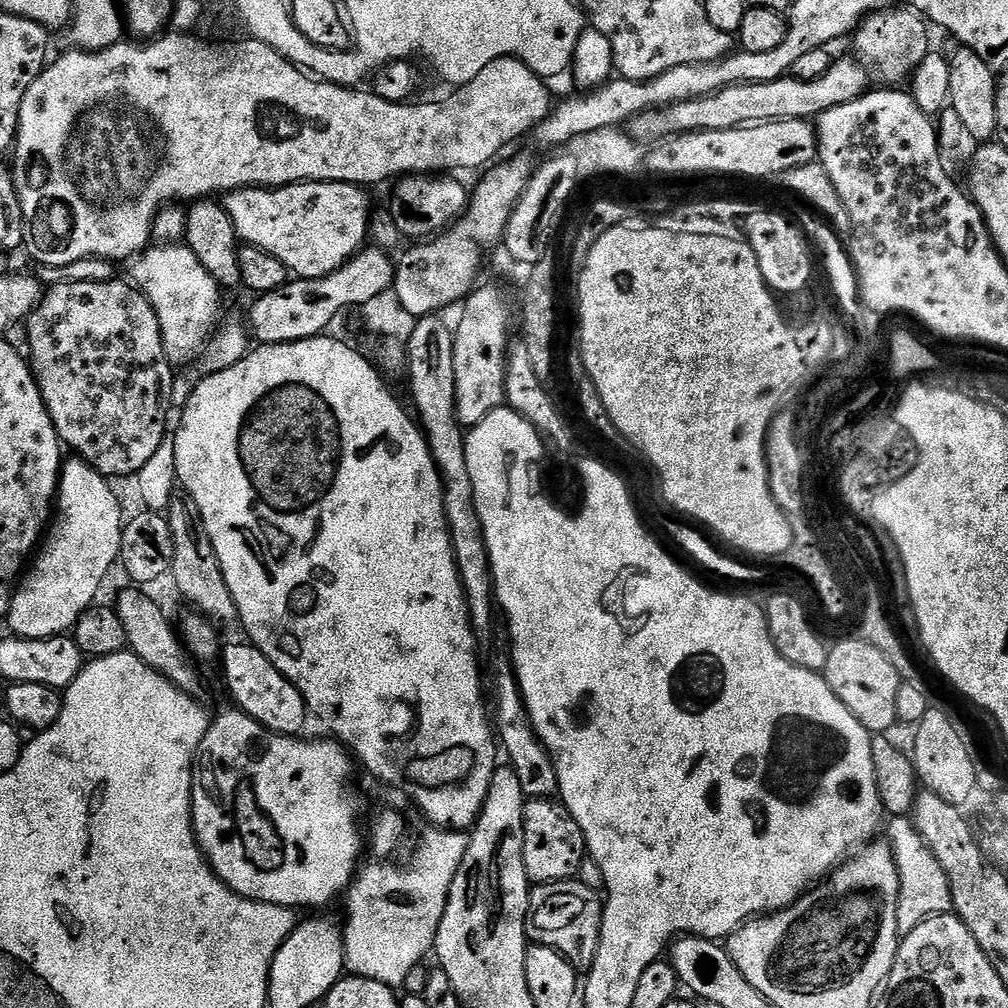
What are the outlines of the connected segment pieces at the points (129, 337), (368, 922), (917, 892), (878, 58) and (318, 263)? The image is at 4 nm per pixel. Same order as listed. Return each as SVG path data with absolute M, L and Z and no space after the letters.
M127 279L124 280L76 280L73 284L56 284L53 288L49 287L47 291L45 291L43 298L40 300L40 305L28 315L26 321L26 327L28 330L28 352L31 356L30 364L34 369L36 383L40 385L40 393L44 399L44 405L47 406L50 418L56 427L56 432L60 436L61 445L63 445L65 449L73 448L73 450L76 451L73 453L75 453L79 459L84 460L94 470L101 472L105 478L113 478L112 476L130 476L130 478L135 477L137 473L140 472L144 466L146 466L146 462L148 462L150 458L157 453L158 448L161 446L163 438L166 435L164 423L168 420L168 412L171 413L173 411L172 381L174 379L174 373L172 372L174 372L174 366L166 358L166 350L164 349L164 343L162 342L162 330L158 324L158 314L154 312L154 306L152 306L145 296L140 293L139 288L133 286Z
M431 826L425 829L408 864L395 868L392 862L372 862L376 864L370 865L368 869L365 867L352 881L346 893L348 917L342 920L344 966L351 975L364 976L367 980L389 986L402 986L406 982L406 974L410 974L414 966L424 964L424 955L427 952L429 955L435 949L438 926L442 922L442 914L446 914L446 902L454 874L458 874L458 866L462 866L462 858L466 858L468 836L460 830Z
M907 815L891 820L888 836L887 839L891 843L892 852L897 856L899 866L898 926L900 934L905 936L929 917L951 913L952 895L946 872Z
M893 7L887 12L873 12L860 23L854 33L856 52L861 64L873 77L881 80L884 86L900 86L909 79L916 67L928 57L928 28L925 17L907 7Z
M306 180L302 184L286 184L283 188L235 188L233 192L229 192L223 197L222 203L224 209L230 214L230 222L234 222L237 237L247 247L266 250L266 254L278 258L278 262L282 262L282 266L286 266L293 277L302 280L317 280L330 275L331 272L337 272L344 263L365 247L368 240L368 221L372 218L374 203L372 204L371 198L364 192L367 191L361 185L347 184L341 180Z

